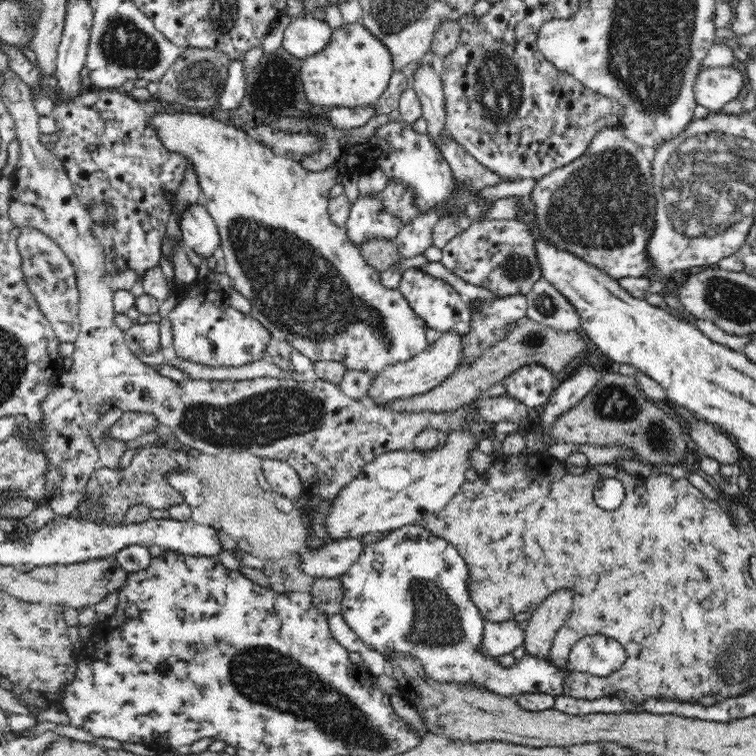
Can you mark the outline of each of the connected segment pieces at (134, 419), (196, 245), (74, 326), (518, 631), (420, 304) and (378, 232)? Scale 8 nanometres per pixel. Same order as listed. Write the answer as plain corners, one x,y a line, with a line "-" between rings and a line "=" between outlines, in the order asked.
128,411
123,412
120,419
110,426
105,436
128,442
128,440
134,440
137,436
155,430
157,426
161,425
153,414
=
189,204
179,216
179,227
183,244
208,259
220,254
221,242
215,220
201,204
=
22,227
17,238
22,260
22,271
30,293
41,307
60,342
74,342
80,332
78,285
70,259
49,236
32,227
=
514,618
502,622
484,623
482,642
479,651
484,656
502,656
502,654
520,653
525,642
525,630
=
408,268
402,274
398,290
409,302
412,311
425,321
427,328
442,333
456,331
460,336
470,332
473,317
467,300
445,281
432,277
426,272
421,272
419,268
=
358,195
351,205
345,224
346,234
360,248
369,238
394,239
404,223
390,211
384,210
379,195

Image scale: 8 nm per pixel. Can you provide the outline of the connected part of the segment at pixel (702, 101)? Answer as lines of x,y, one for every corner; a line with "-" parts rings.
733,64
728,67
701,68
694,82
697,104
710,112
719,112
731,100
736,100
744,88
744,76

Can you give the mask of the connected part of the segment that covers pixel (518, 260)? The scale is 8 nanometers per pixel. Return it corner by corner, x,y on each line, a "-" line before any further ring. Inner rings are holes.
517,218
474,220
463,227
461,233
453,237
448,246
441,250
443,253
441,264
465,282
489,289
497,298
518,294
526,296
532,290
532,286
542,279
542,269
538,265
538,257
536,257
534,246
536,246
536,242
529,233
529,226

